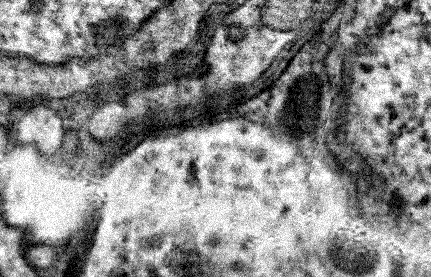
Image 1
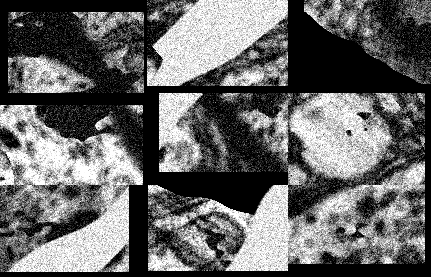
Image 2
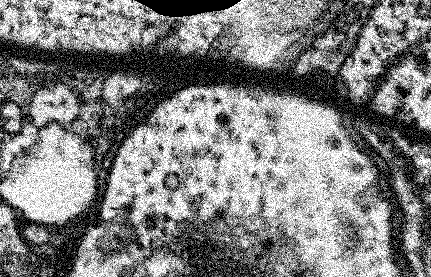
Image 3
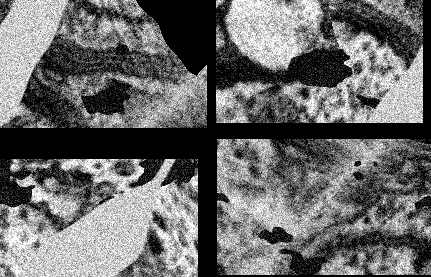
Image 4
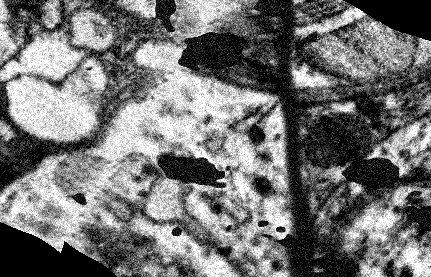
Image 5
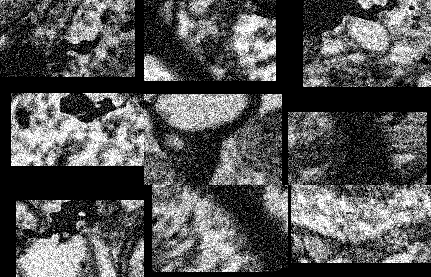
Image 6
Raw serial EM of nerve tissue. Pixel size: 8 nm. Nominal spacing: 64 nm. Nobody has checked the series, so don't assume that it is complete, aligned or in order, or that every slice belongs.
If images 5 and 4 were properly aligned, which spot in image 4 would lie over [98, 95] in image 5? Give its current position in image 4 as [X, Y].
[309, 39]

